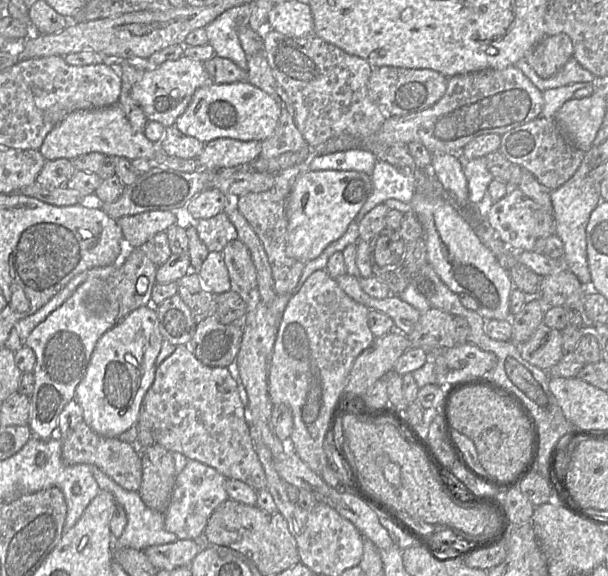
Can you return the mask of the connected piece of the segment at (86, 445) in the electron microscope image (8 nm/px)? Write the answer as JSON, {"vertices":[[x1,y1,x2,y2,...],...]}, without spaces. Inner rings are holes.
{"vertices":[[84,421,61,437,62,458,66,464,87,464,100,468,122,488,138,492,142,480,142,464,134,444,96,433]]}

